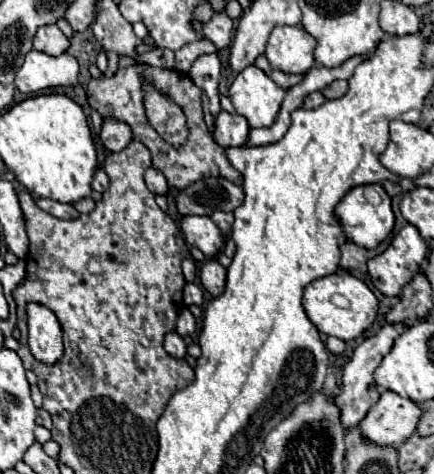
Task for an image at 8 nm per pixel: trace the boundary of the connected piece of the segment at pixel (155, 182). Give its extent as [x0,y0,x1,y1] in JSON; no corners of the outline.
[145,167,169,195]

